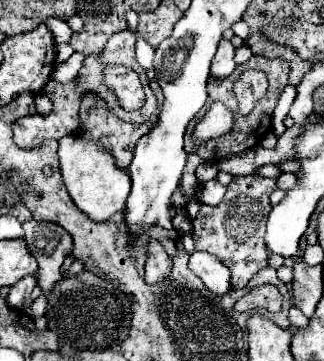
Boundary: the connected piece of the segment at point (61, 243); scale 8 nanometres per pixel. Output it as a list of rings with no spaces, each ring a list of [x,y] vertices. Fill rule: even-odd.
[[[36,219],[22,223],[22,229],[24,229],[24,241],[28,245],[28,251],[38,261],[40,289],[42,289],[42,295],[32,301],[26,313],[32,319],[38,319],[46,313],[48,293],[52,291],[54,283],[62,279],[62,275],[58,273],[60,265],[68,255],[72,255],[72,237],[62,227]]]

